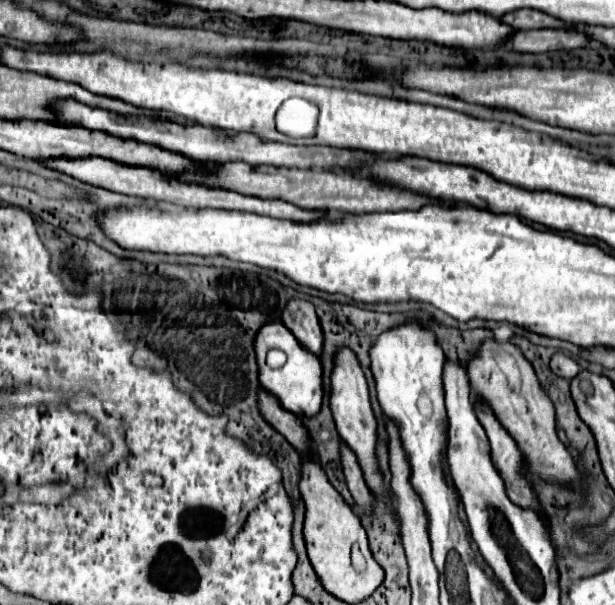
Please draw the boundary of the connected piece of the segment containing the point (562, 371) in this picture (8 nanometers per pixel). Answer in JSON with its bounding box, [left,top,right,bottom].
[550,352,580,380]

